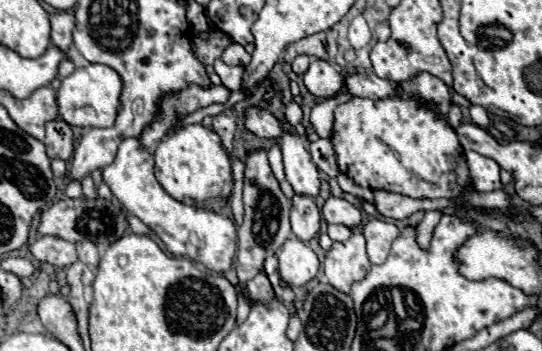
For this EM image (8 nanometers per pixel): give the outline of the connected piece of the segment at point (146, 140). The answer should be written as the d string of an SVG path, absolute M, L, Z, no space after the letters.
M196 83L188 85L182 91L166 93L158 101L158 113L156 117L144 127L140 135L142 149L152 149L168 131L180 127L182 119L202 107L208 107L212 103L226 103L230 97L230 89L220 85L208 85L200 87Z

